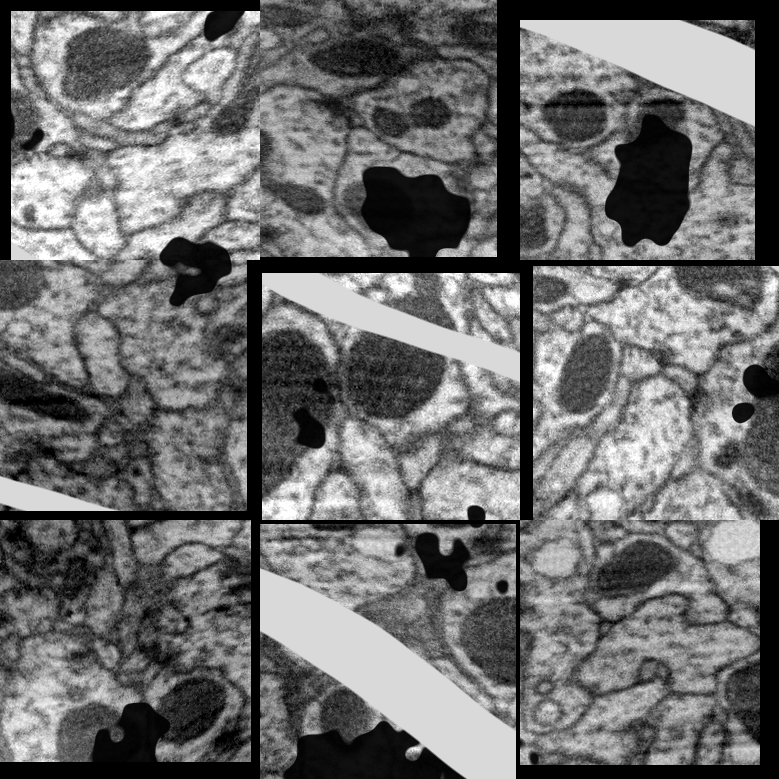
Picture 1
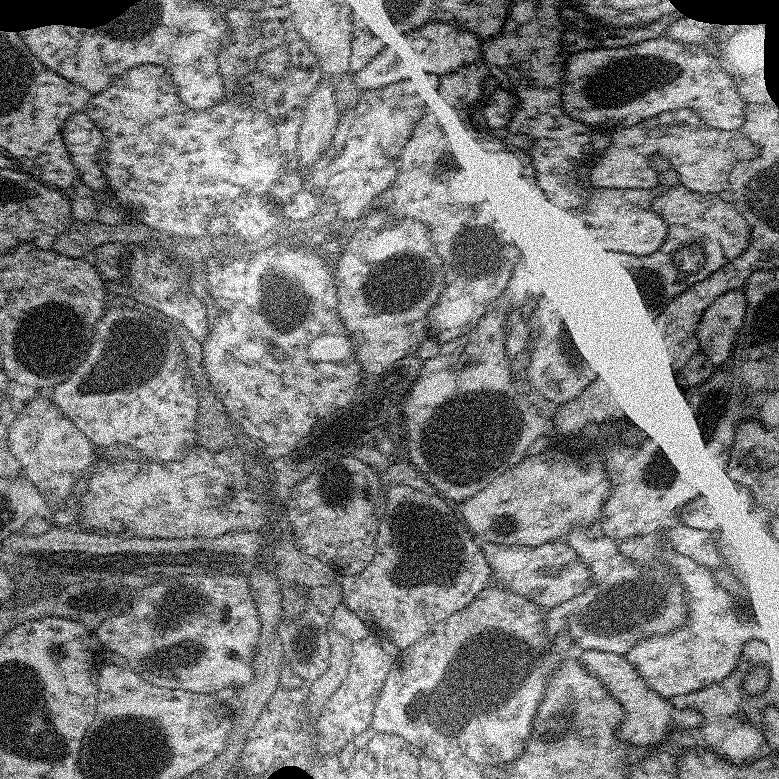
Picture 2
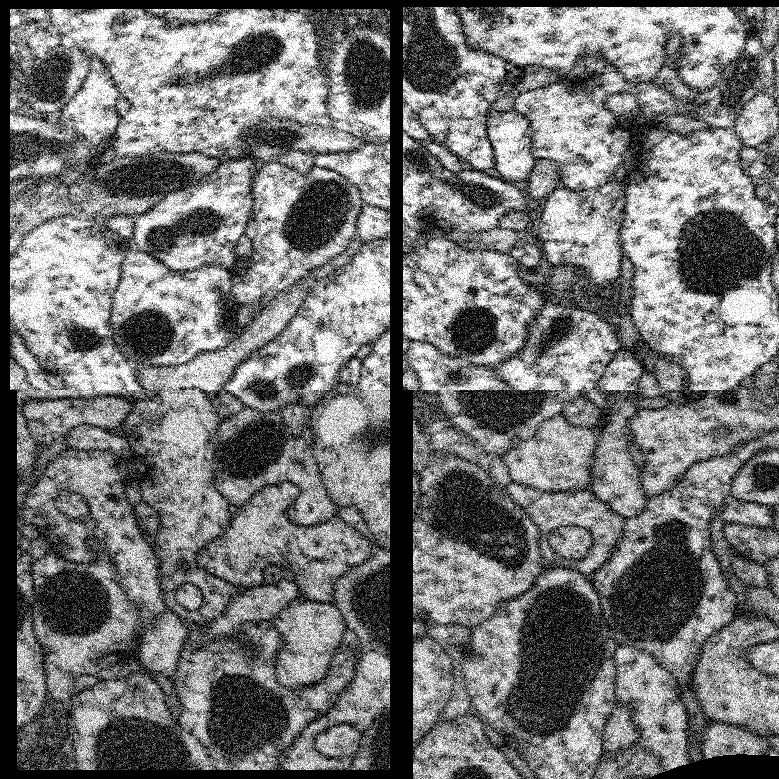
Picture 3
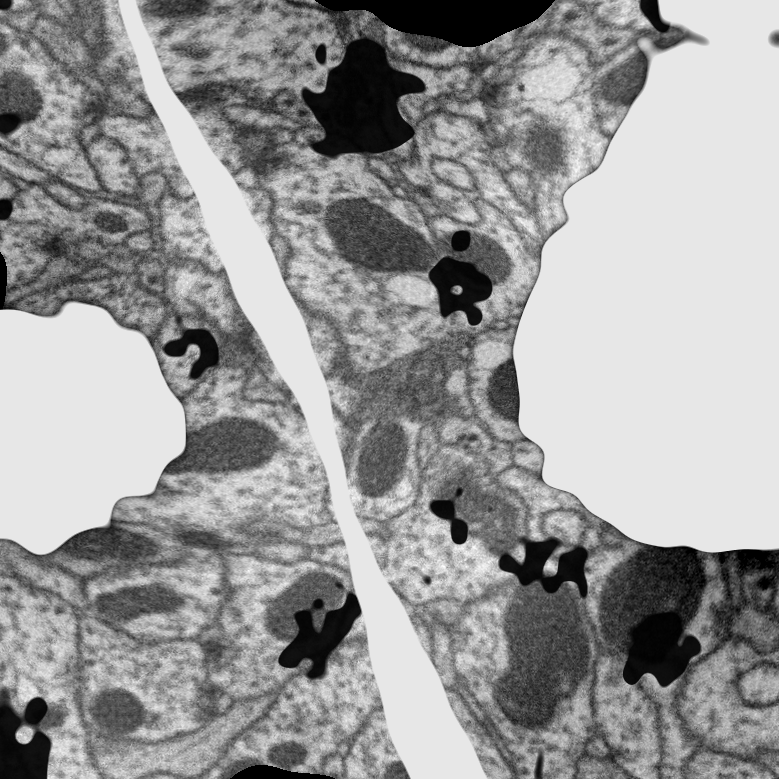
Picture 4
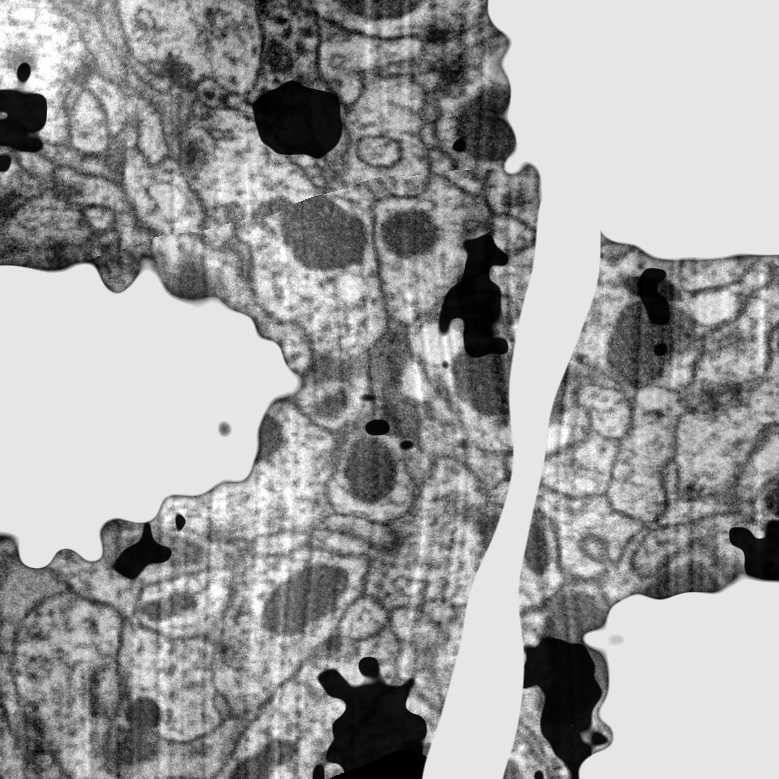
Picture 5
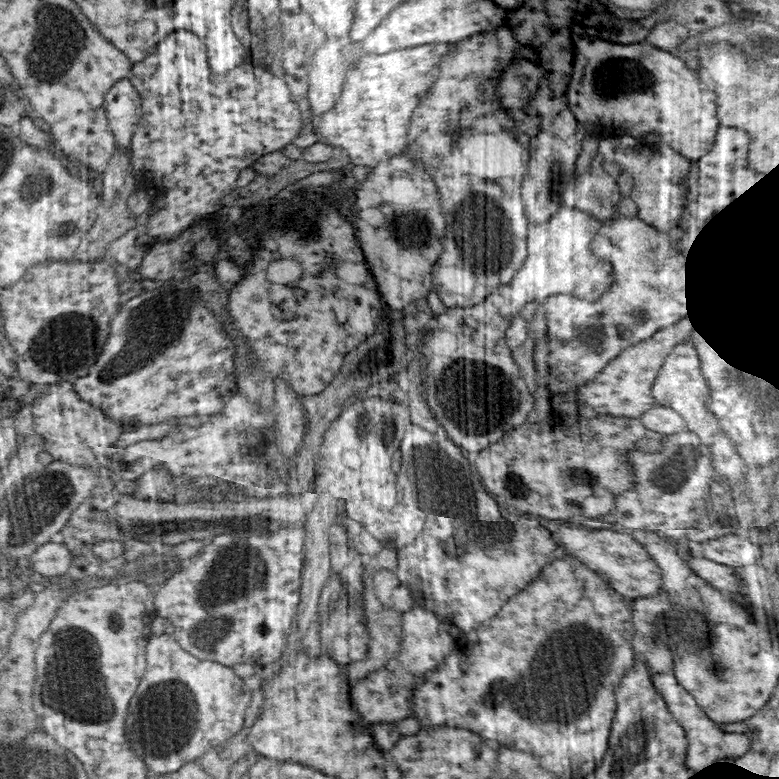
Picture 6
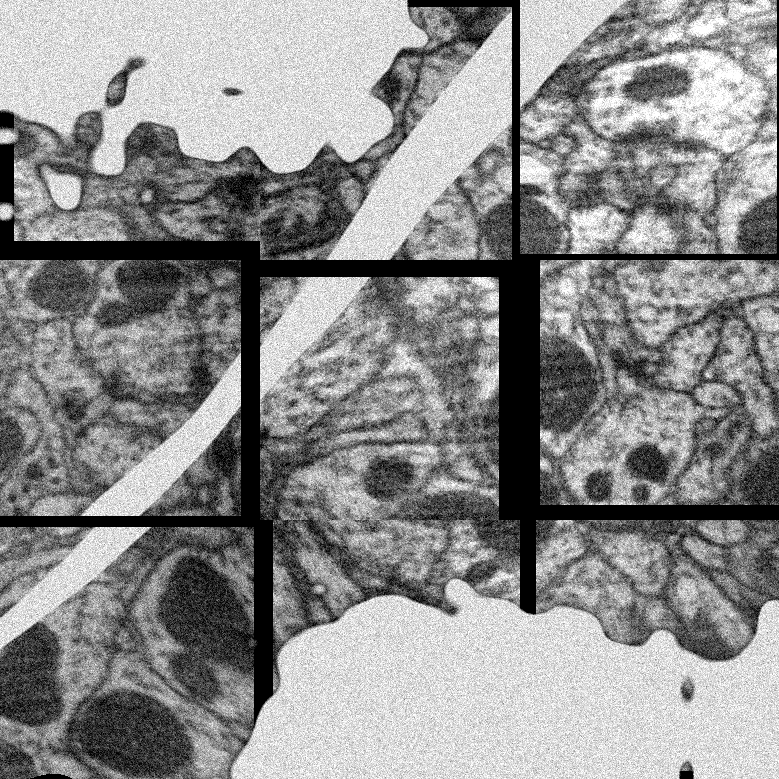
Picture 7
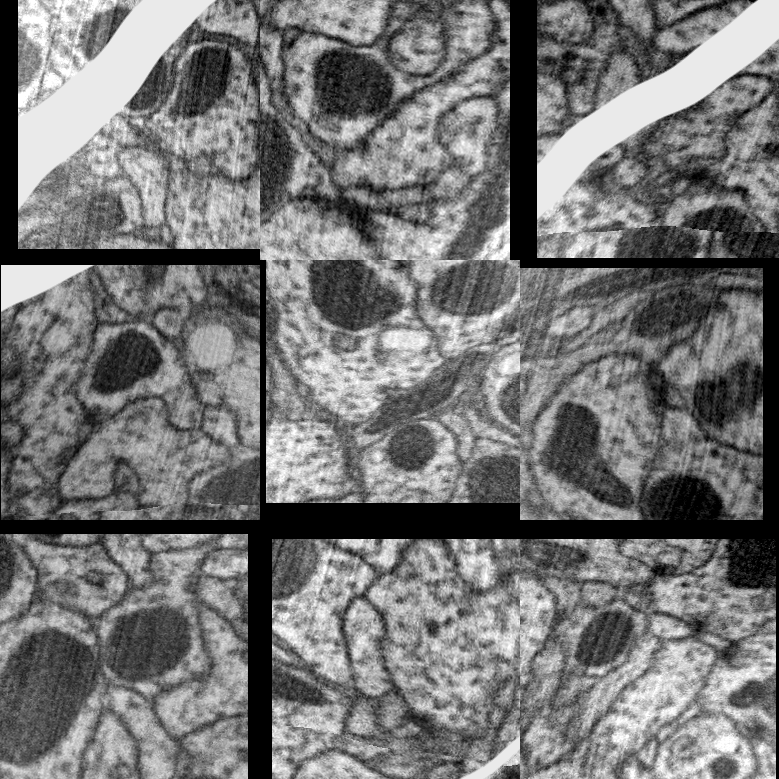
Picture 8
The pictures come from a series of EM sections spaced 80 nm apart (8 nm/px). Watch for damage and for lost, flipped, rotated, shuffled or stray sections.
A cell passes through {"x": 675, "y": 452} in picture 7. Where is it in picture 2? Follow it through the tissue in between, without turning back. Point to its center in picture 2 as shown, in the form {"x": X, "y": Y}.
{"x": 543, "y": 498}

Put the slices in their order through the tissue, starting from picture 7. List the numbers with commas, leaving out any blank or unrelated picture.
7, 6, 2, 8, 1, 3, 4, 5

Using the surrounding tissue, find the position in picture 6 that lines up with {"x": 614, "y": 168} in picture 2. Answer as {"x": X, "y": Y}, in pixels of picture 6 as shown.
{"x": 587, "y": 185}

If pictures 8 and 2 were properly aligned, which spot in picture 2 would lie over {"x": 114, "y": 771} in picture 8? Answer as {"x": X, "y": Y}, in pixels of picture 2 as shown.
{"x": 578, "y": 731}

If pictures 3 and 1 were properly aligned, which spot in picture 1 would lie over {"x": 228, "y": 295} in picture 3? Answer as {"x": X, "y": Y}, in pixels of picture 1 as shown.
{"x": 462, "y": 183}

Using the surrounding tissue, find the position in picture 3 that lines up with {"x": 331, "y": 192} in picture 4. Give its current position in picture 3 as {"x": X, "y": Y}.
{"x": 692, "y": 203}

